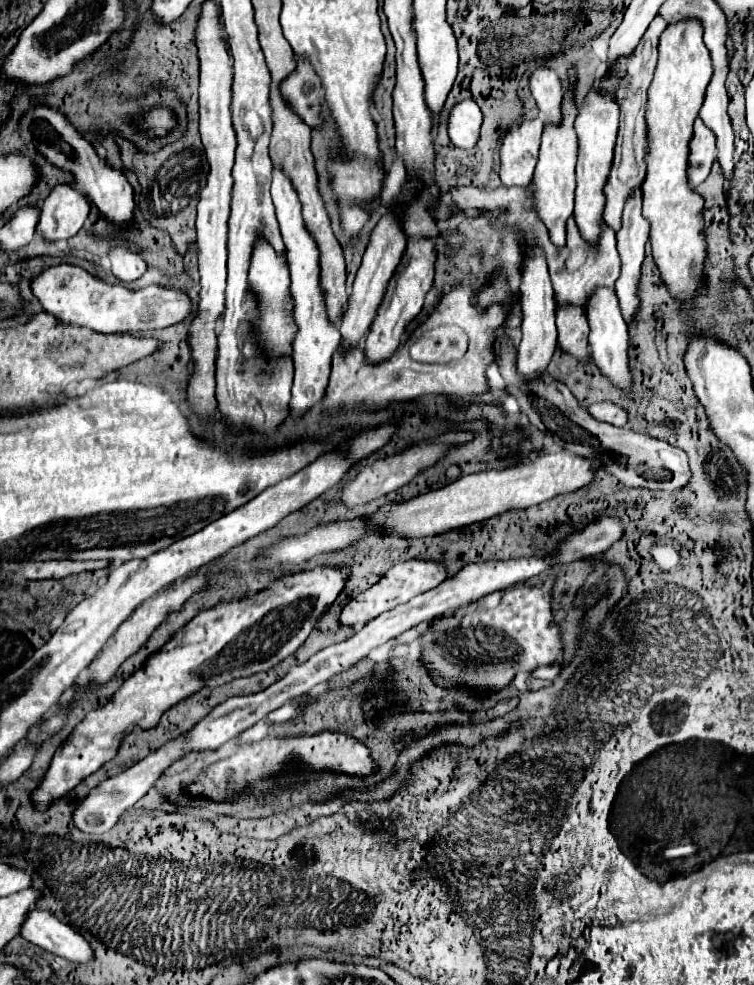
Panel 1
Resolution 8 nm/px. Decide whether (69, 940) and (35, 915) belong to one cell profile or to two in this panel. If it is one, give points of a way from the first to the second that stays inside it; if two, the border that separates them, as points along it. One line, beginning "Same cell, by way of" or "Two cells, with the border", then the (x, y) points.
Same cell, by way of (54, 930)

